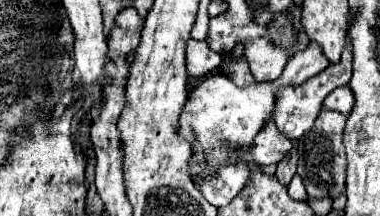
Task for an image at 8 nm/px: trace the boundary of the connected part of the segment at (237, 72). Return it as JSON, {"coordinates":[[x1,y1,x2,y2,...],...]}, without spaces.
{"coordinates":[[225,55,223,63,221,63,221,69,211,71,209,75,217,75,217,73,225,73,227,77,235,79,235,83,239,83,241,87,243,85,255,85,255,79,251,79,251,75,247,75,247,63,243,63,243,57,237,59,235,63,231,63,231,57]]}

